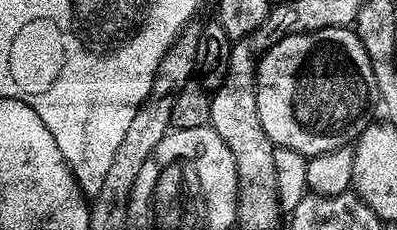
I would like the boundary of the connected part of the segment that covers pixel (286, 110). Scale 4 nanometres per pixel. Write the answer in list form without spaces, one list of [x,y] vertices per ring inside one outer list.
[[[352,27],[324,28],[323,30],[315,30],[314,32],[291,34],[278,40],[270,48],[264,49],[263,55],[258,59],[257,109],[259,110],[259,122],[263,122],[263,130],[267,130],[267,138],[271,138],[271,142],[276,147],[295,150],[299,154],[303,154],[306,158],[318,156],[336,148],[344,148],[350,142],[356,141],[357,137],[360,136],[367,123],[365,111],[369,108],[369,88],[371,92],[373,87],[373,64],[369,61],[369,55],[363,46],[363,42],[358,38],[356,31]]]

